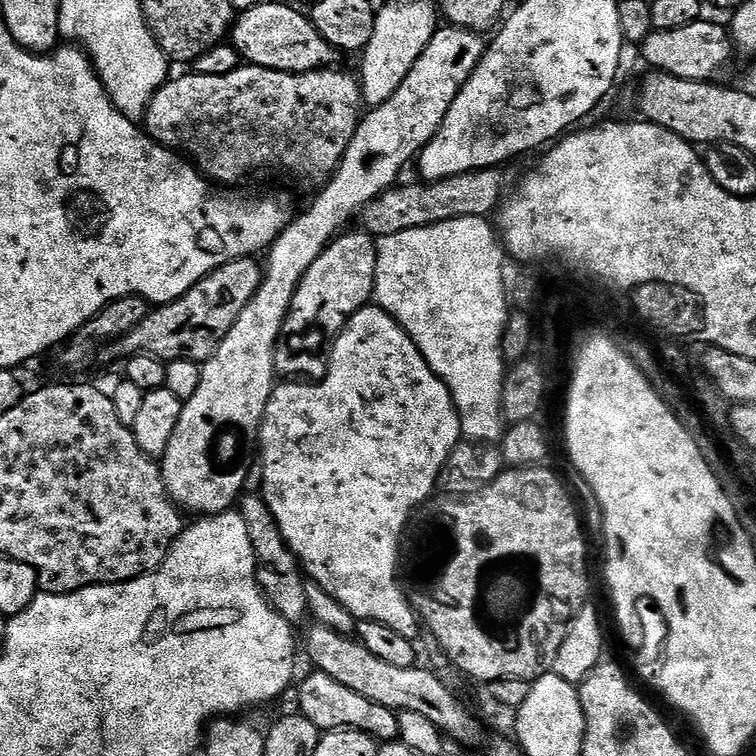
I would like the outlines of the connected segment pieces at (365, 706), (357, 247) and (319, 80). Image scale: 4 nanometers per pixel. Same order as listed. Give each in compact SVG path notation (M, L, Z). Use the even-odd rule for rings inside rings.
M309 671L309 676L300 684L299 715L310 718L321 733L336 732L340 728L353 728L370 734L378 742L395 740L400 735L397 713L391 712L386 706L378 706L378 702L370 702L370 698L362 698L350 690L350 686L342 686L342 682L334 682L324 672Z
M363 230L350 231L336 236L301 278L276 346L276 355L281 361L308 356L324 343L327 345L353 314L373 299L376 290L376 240Z
M241 66L221 76L175 77L154 94L143 123L152 139L183 154L209 181L220 186L240 186L247 176L259 172L281 172L296 180L324 182L339 166L362 119L361 81L353 73L352 77L338 69L325 66L314 72L279 72Z

